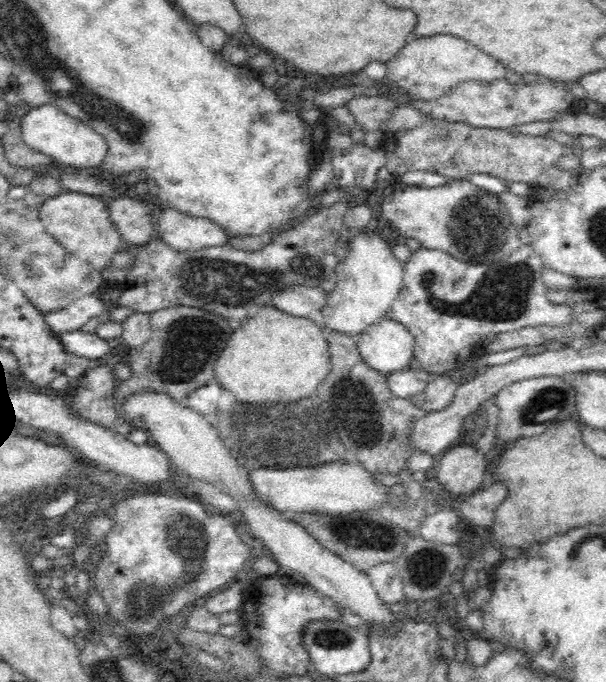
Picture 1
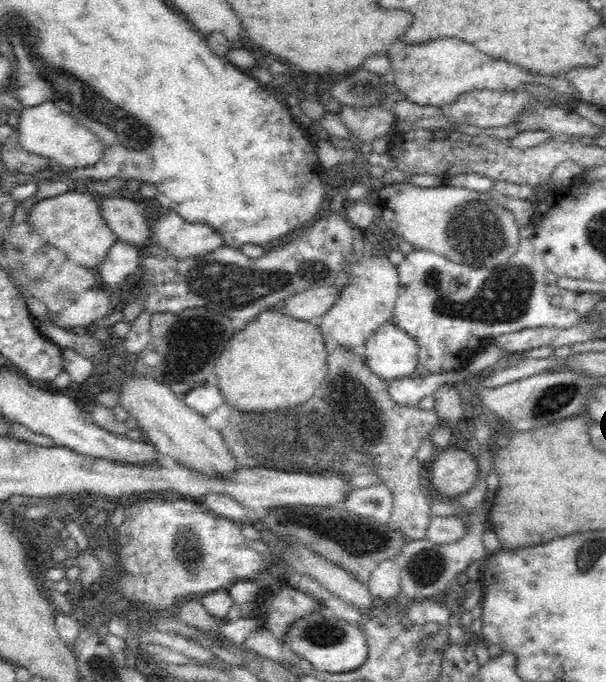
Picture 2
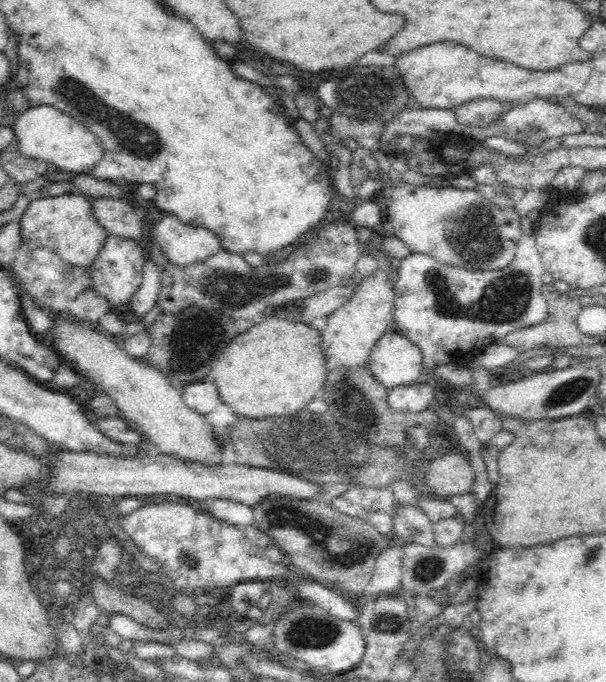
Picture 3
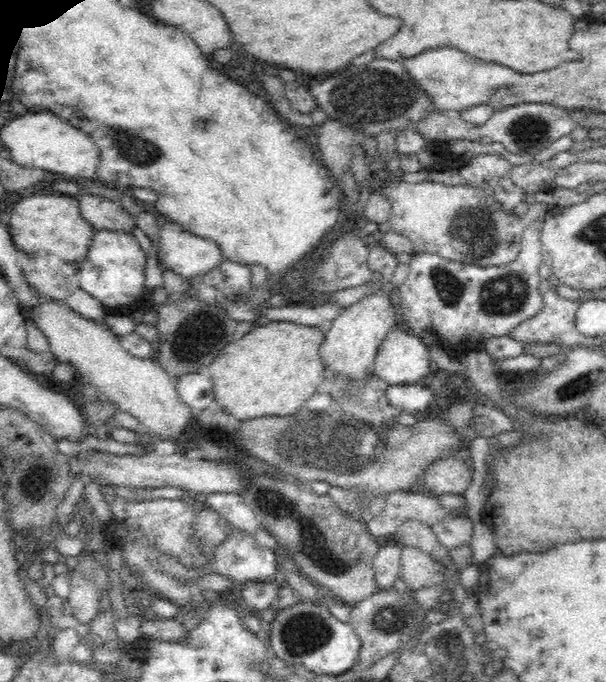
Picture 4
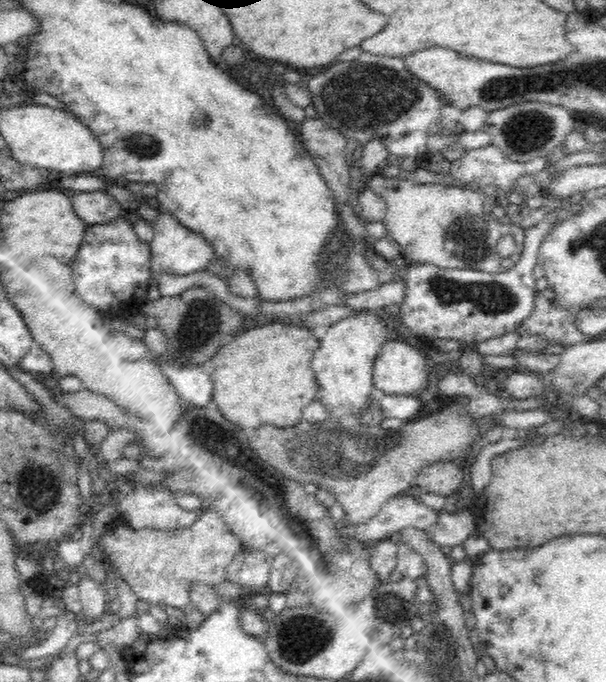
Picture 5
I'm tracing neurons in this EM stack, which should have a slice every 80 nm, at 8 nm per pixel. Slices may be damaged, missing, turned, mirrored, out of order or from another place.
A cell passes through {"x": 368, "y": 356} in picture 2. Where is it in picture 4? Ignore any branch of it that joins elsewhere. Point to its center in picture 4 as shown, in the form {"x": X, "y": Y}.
{"x": 402, "y": 360}

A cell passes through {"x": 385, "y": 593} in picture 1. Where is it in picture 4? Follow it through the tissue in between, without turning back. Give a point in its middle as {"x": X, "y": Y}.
{"x": 386, "y": 564}

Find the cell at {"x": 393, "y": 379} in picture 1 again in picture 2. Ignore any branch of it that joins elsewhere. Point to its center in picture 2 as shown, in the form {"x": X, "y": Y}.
{"x": 406, "y": 392}

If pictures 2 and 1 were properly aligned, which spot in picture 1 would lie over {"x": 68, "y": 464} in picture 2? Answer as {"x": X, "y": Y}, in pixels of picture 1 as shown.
{"x": 68, "y": 464}

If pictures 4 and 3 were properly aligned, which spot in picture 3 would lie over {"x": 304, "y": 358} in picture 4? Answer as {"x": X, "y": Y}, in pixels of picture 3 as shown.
{"x": 303, "y": 363}

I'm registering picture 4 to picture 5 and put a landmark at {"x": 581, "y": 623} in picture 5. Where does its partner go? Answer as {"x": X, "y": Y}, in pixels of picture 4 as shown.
{"x": 594, "y": 631}

